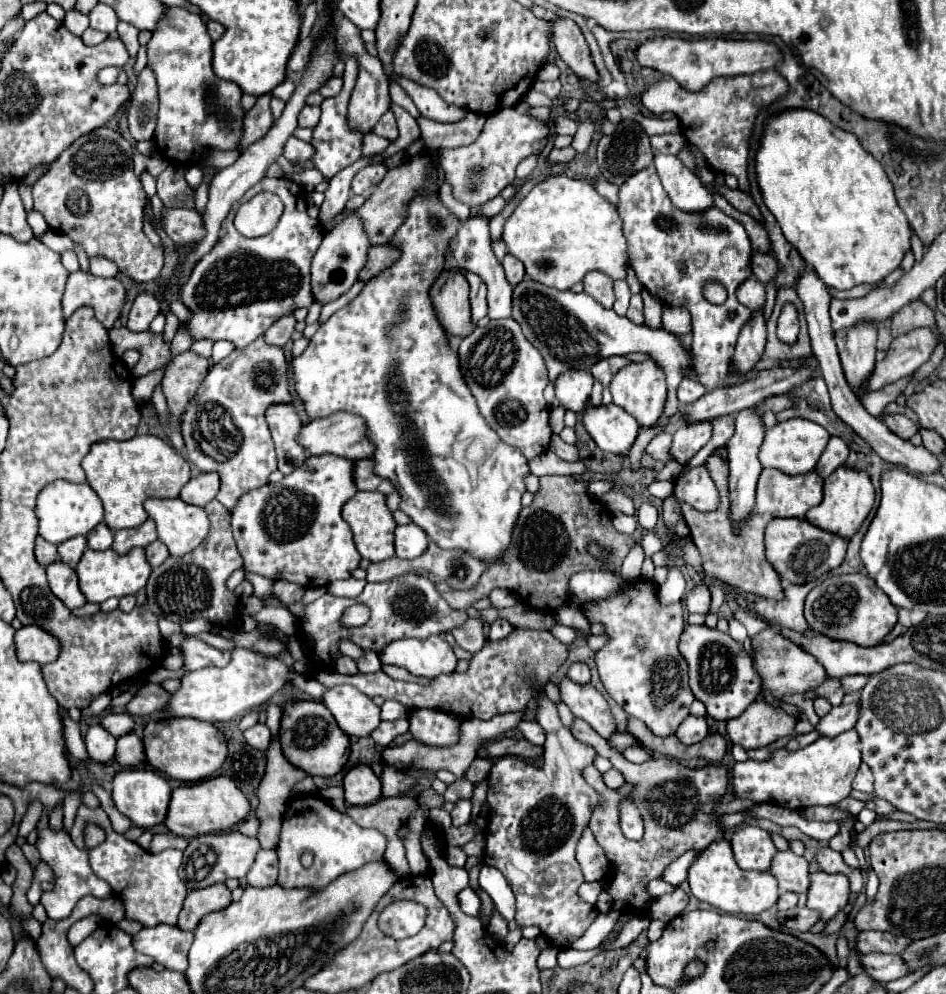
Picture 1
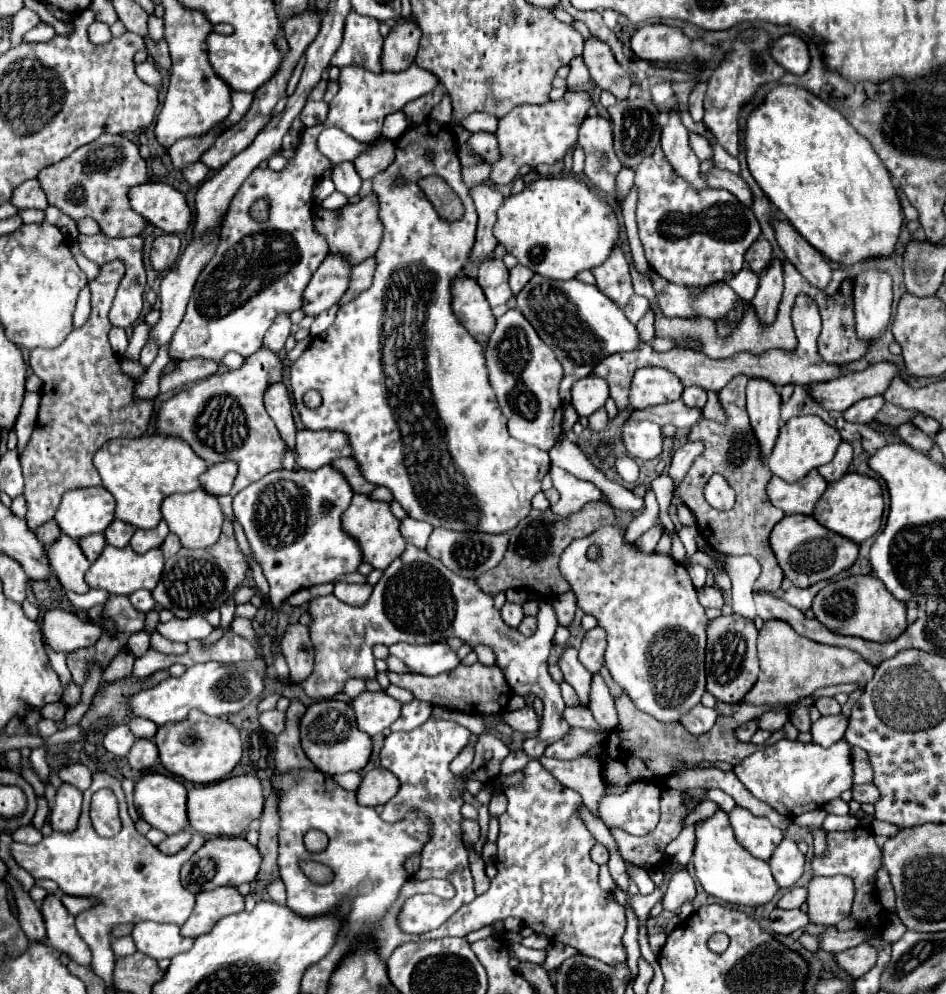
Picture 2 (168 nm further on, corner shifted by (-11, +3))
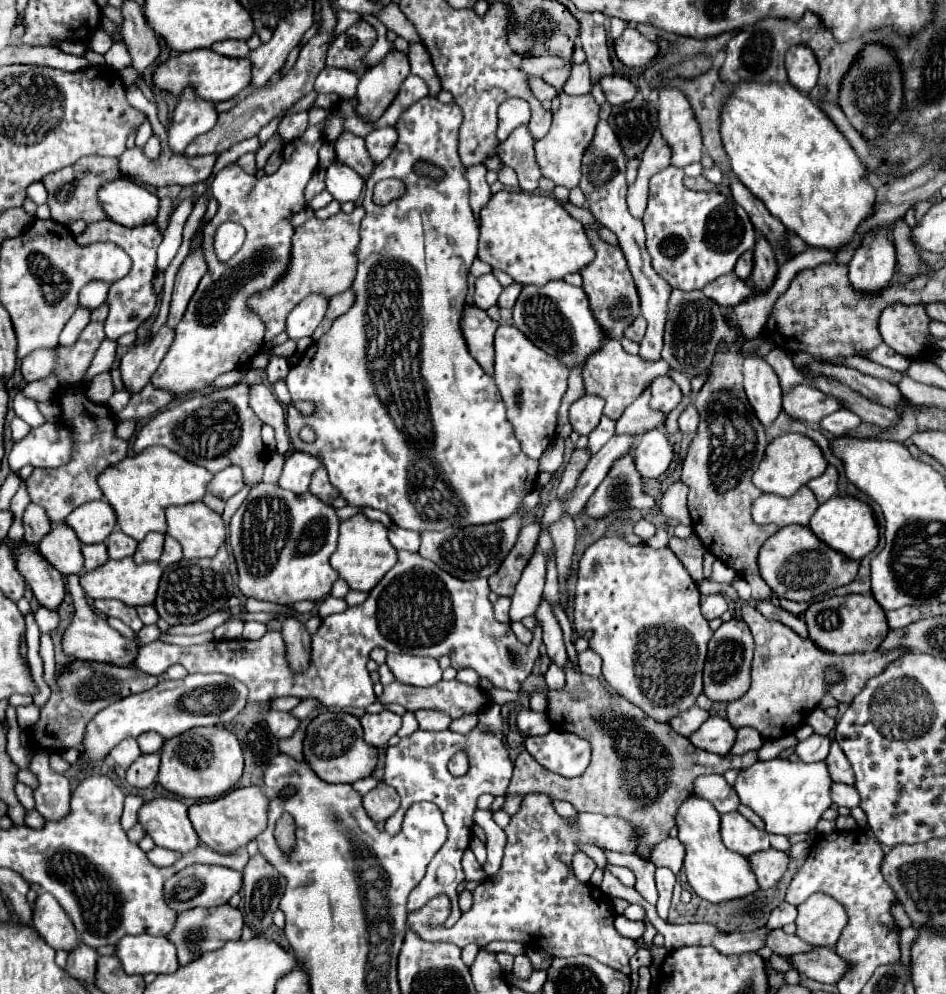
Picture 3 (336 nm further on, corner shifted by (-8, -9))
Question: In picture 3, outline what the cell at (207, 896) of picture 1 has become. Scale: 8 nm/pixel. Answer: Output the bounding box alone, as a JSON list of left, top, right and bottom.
[167,905,243,965]

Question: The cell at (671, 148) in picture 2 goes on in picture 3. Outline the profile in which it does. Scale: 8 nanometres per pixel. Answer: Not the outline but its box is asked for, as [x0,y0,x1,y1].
[659,89,701,167]

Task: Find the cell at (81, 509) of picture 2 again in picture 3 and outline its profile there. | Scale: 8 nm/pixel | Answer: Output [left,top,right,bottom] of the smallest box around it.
[65,499,117,543]

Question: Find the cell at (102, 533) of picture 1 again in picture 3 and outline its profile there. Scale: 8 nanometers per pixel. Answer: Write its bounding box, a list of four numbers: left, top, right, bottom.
[105,531,137,559]

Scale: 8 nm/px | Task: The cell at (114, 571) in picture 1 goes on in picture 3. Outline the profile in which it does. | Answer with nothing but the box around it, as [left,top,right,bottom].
[81,557,161,607]

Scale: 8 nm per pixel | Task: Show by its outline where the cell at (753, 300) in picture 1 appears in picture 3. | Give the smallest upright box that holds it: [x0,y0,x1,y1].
[703,273,751,307]

